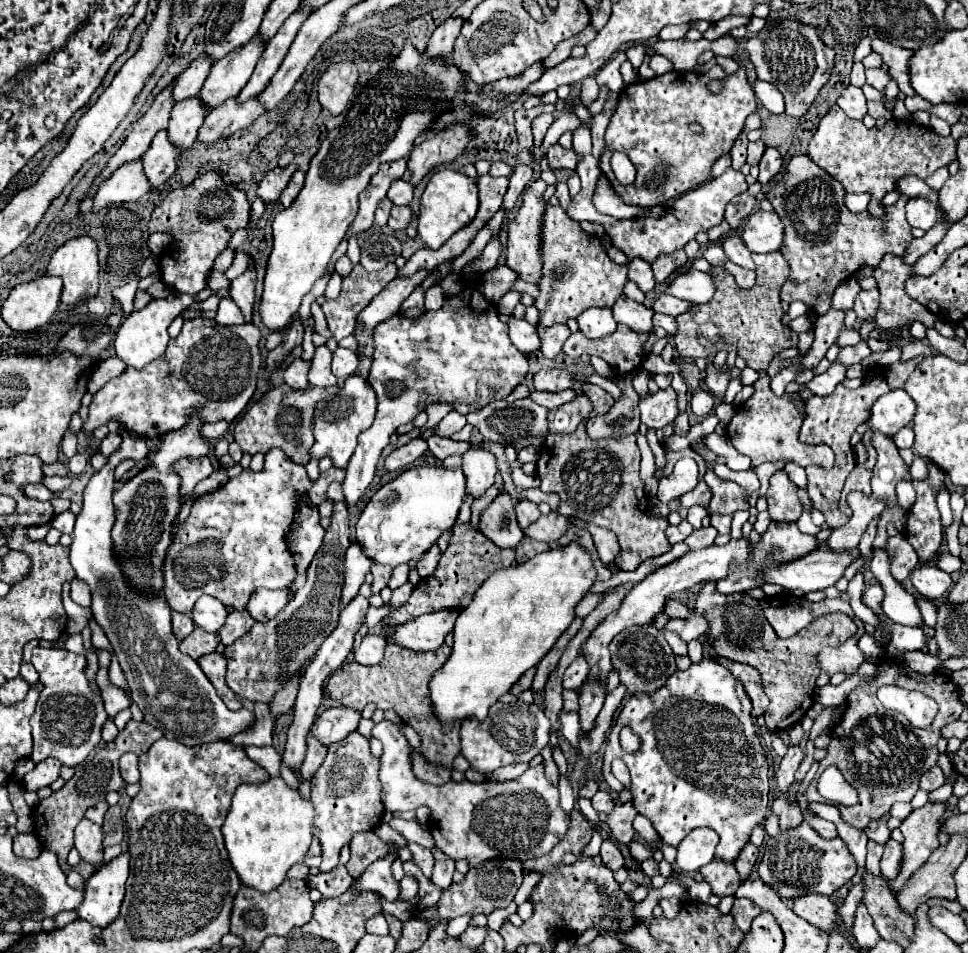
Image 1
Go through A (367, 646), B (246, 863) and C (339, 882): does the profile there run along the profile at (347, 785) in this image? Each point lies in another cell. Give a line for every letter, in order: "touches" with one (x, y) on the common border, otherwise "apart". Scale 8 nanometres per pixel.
A: apart
B: touches (314, 818)
C: touches (329, 870)

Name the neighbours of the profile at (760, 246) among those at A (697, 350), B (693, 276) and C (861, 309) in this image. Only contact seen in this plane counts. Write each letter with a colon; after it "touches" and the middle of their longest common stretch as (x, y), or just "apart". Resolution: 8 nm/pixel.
A: touches (766, 252)
B: apart
C: apart

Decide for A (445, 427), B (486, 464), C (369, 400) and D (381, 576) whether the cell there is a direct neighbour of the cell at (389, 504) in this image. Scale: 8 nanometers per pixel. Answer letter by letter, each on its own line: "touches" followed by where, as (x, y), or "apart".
A: apart
B: touches (465, 479)
C: apart
D: touches (383, 565)

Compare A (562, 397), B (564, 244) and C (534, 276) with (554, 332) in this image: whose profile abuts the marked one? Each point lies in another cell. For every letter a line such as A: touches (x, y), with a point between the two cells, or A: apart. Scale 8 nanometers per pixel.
A: apart
B: touches (551, 325)
C: apart

